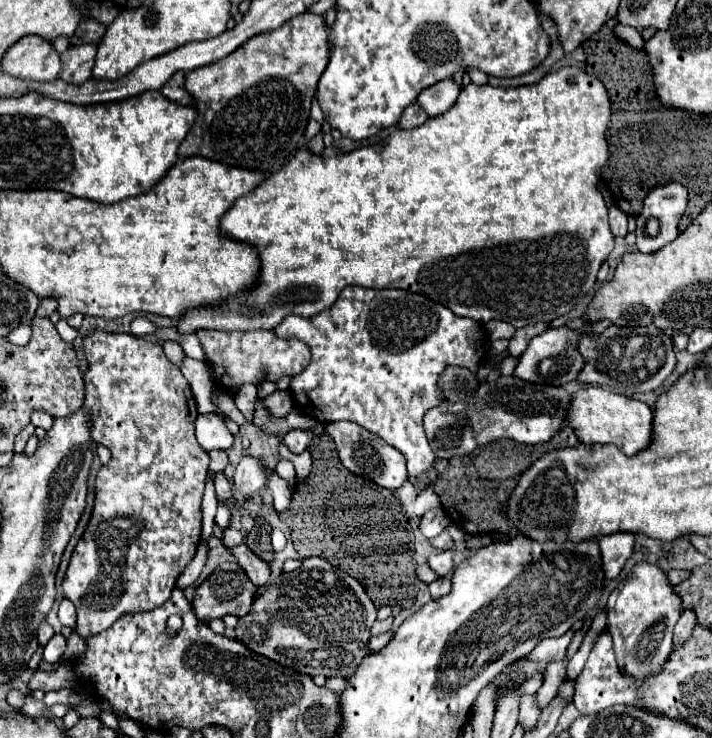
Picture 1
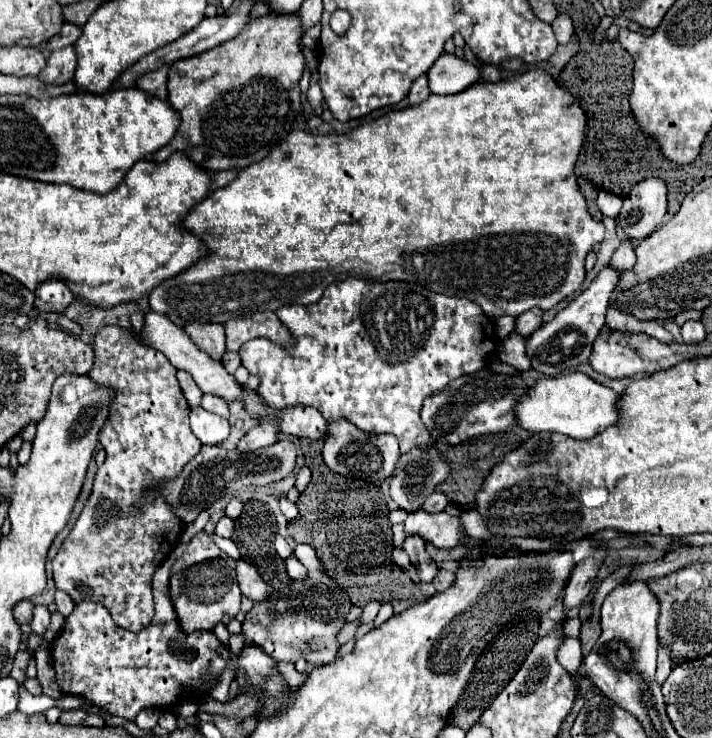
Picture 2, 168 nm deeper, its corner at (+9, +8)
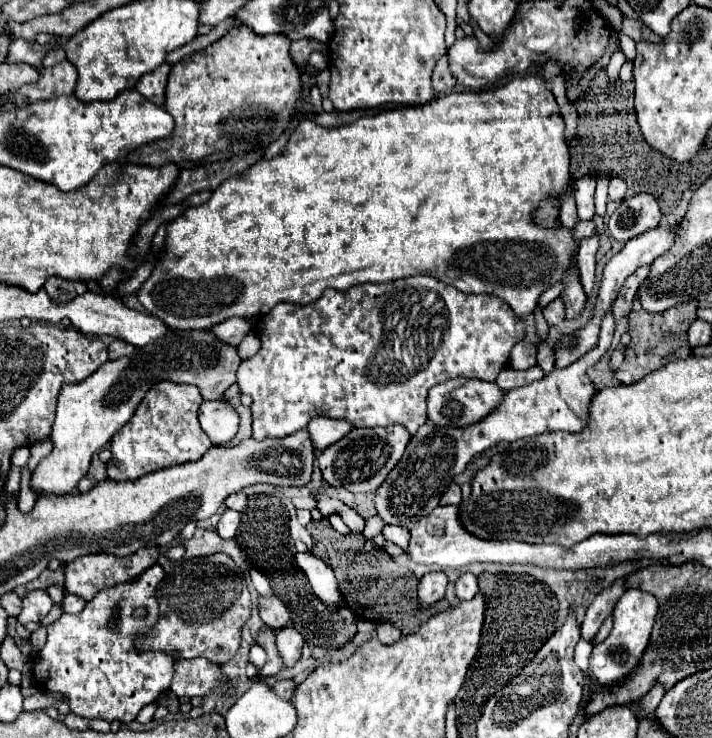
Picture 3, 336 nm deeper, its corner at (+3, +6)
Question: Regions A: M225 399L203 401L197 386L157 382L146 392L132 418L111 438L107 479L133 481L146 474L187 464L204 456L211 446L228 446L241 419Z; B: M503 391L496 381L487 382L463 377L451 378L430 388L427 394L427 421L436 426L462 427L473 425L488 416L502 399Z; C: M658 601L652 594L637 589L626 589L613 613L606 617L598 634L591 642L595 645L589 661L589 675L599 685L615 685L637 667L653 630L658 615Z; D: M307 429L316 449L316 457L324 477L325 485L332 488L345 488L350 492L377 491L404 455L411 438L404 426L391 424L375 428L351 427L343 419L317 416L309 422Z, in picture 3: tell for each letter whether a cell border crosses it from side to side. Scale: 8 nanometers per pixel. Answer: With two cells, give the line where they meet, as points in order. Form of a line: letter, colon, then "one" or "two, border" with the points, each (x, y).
A: two, border (203, 401), (198, 409), (198, 423), (212, 445)
B: one
C: two, border (613, 613), (612, 627), (609, 633), (595, 645)
D: two, border (352, 429), (334, 443), (323, 449), (316, 450)

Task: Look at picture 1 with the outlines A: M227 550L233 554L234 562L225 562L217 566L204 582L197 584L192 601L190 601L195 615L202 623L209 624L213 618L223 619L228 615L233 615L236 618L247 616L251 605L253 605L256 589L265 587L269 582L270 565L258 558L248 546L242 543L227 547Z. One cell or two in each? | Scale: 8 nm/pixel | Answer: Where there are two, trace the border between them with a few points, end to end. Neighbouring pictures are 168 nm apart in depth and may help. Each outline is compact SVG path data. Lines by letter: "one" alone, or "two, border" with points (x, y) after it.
A: two, border (235, 559), (248, 580), (256, 588)

